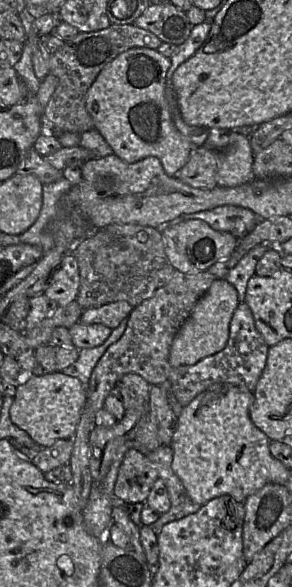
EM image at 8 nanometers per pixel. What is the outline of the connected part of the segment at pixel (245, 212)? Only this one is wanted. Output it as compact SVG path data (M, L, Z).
M223 205L211 210L180 215L176 219L180 219L180 221L200 219L217 231L233 234L236 220L244 222L246 228L252 231L260 218L250 209L234 205Z

